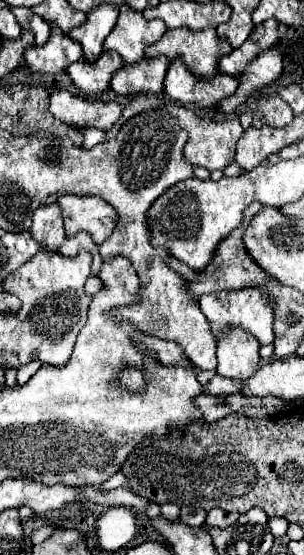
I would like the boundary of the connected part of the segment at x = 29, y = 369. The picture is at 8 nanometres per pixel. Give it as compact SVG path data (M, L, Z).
M30 361L30 363L22 365L22 369L18 369L18 385L24 385L24 383L36 373L36 369L38 369L40 365L42 365L40 361Z

